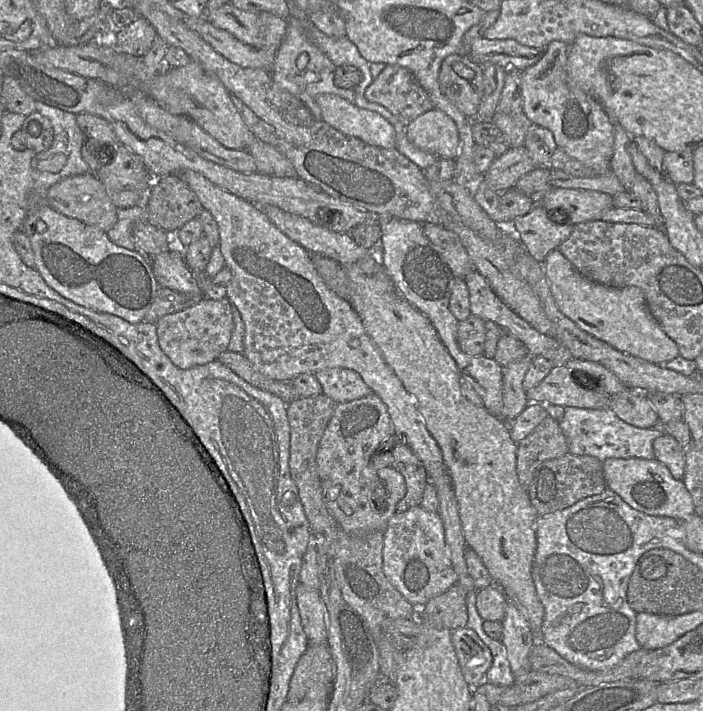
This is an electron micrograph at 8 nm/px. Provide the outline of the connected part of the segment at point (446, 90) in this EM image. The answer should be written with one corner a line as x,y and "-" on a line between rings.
454,53
441,63
438,82
442,93
469,119
473,118
483,96
483,70
469,56

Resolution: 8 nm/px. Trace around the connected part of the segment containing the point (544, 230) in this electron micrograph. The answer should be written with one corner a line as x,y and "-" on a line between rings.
540,203
534,205
527,214
517,217
511,224
512,232
540,263
570,237
573,229
572,224
559,224
551,220

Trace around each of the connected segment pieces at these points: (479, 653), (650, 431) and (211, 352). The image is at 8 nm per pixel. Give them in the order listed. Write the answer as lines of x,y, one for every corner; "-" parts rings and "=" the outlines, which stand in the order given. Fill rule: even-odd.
467,626
451,631
452,644
465,681
470,687
486,682
485,674
493,661
489,647
=
564,407
564,418
559,422
566,437
568,453
588,455
601,462
609,458
641,458
655,460
653,442
663,432
655,427
638,428
621,420
611,409
=
205,297
184,310
163,316
156,325
159,346
175,366
189,369
204,365
228,350
234,328
232,303
227,297
221,300

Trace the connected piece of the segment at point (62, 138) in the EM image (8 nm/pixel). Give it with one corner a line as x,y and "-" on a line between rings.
35,101
35,108
36,108
36,111
38,111
42,116
46,117
50,121
53,128
53,143
51,147
44,152
36,154
35,156
36,161
37,162
39,161
39,164
40,164
40,162
50,160
53,156
57,154
63,154
67,157
67,161
64,168
59,172
56,172
56,173
48,172
48,171
42,170
41,168
38,170
40,172
43,172
43,173
45,172
50,175
60,175
60,180
68,178
68,177
88,173
88,171
90,170
89,165
82,158
82,155
81,155
81,149
84,142
84,136
82,131
76,124
76,115
48,106
39,101

